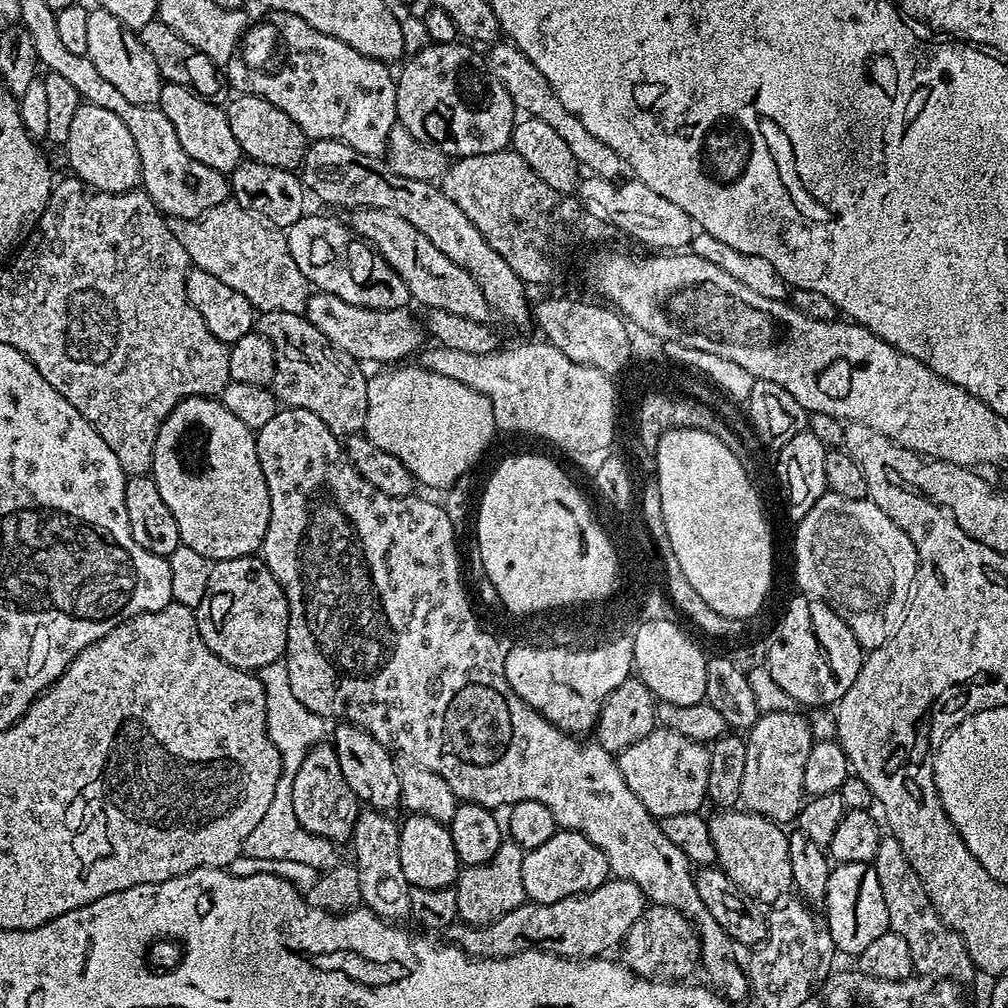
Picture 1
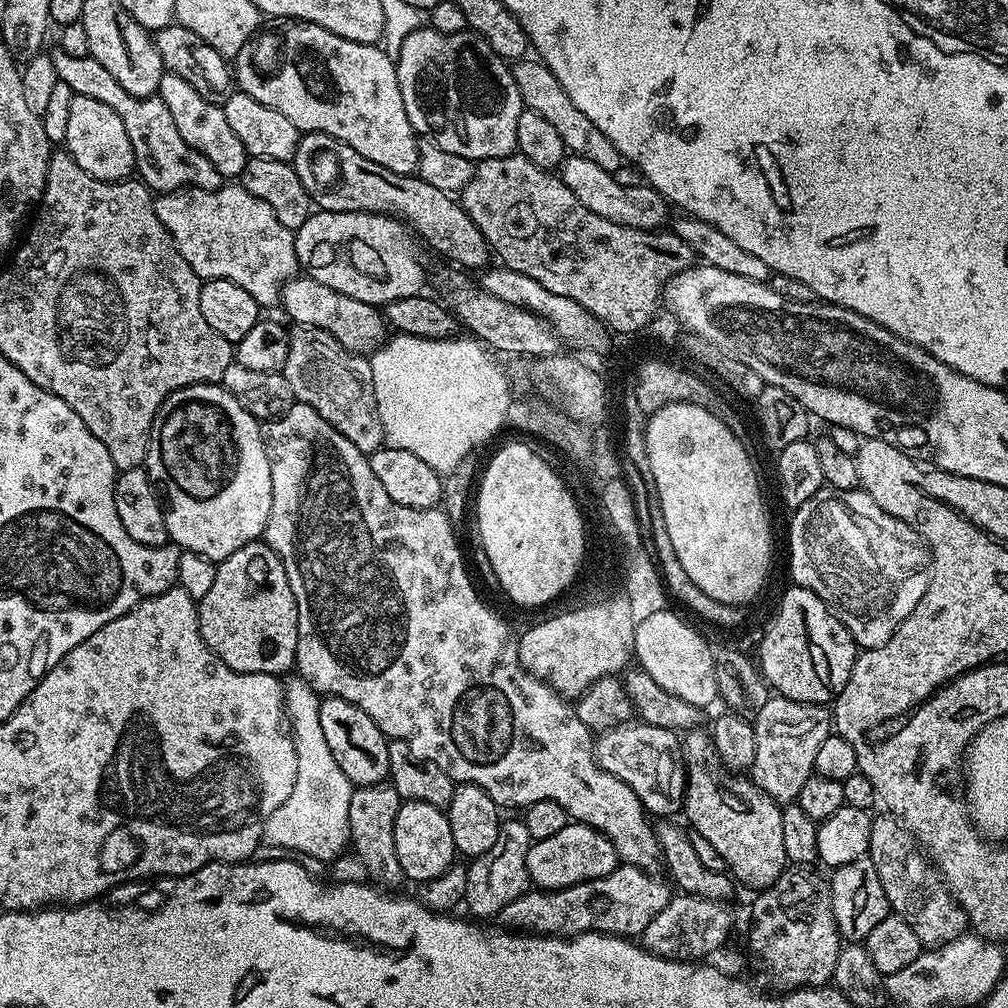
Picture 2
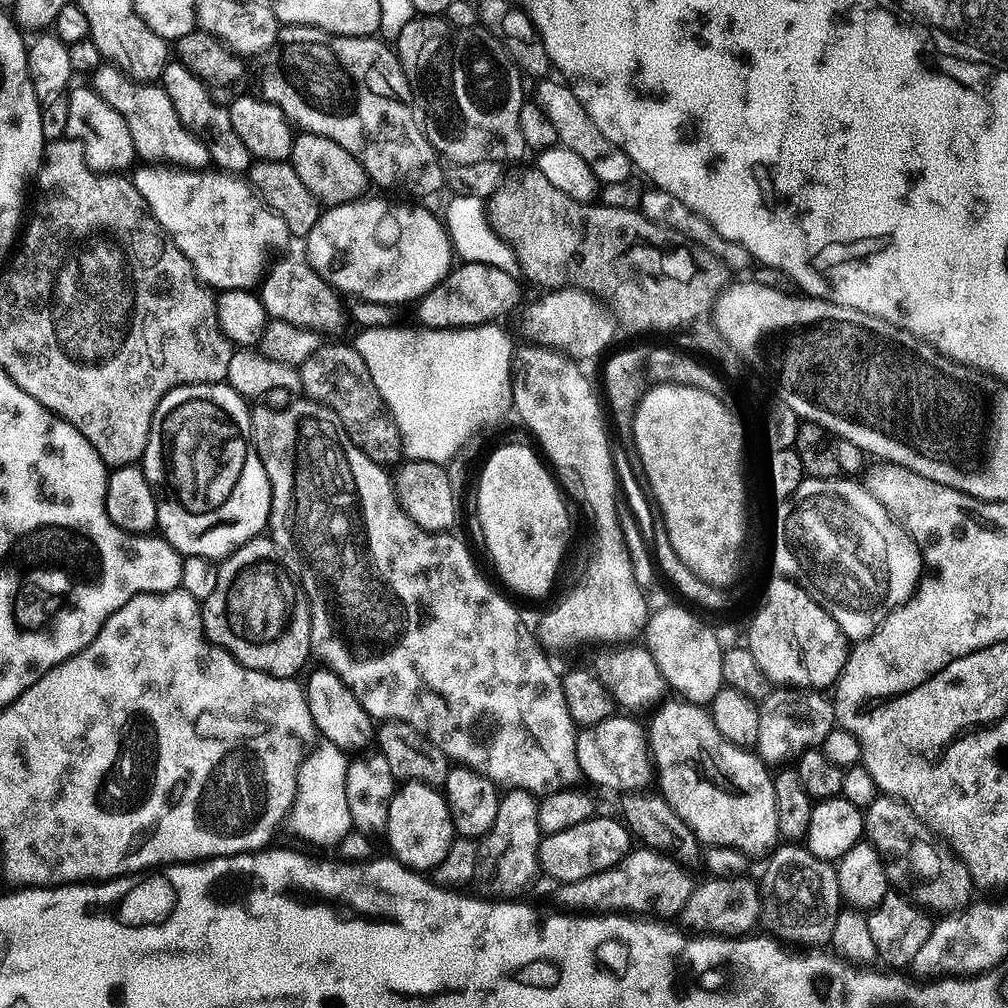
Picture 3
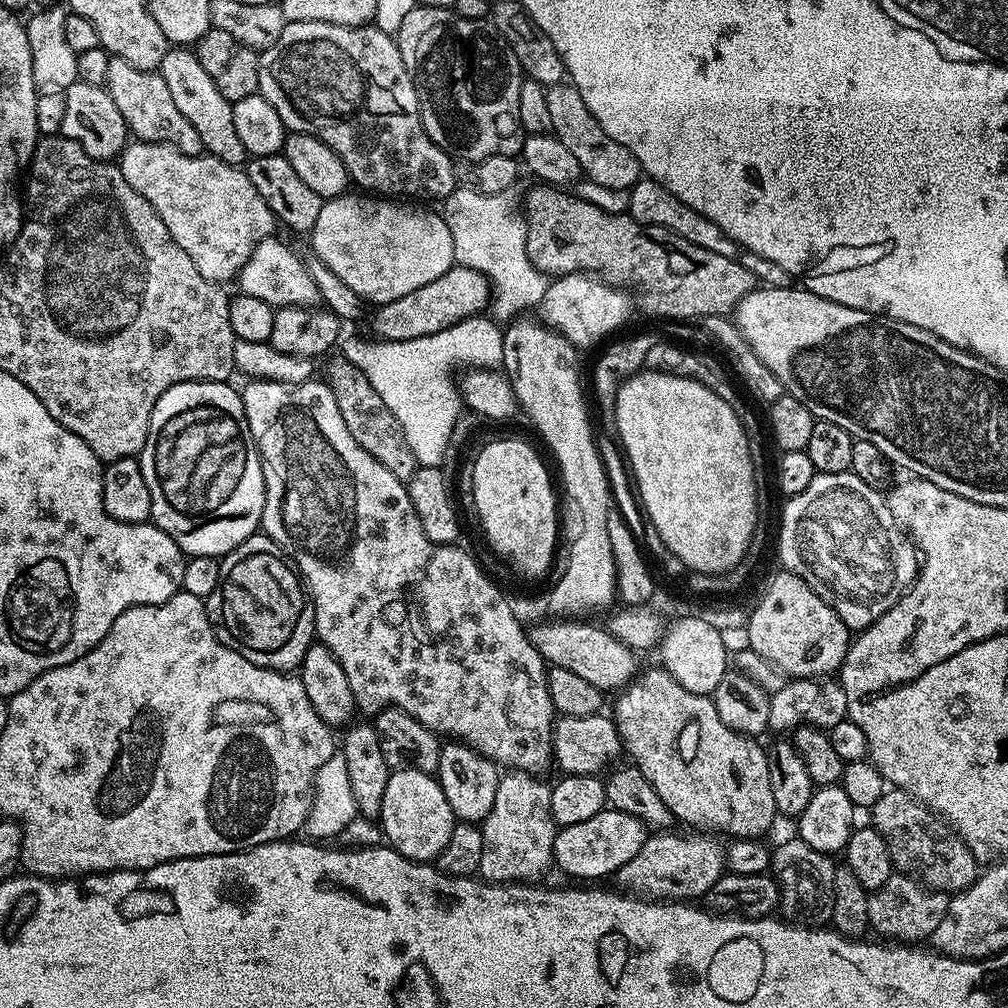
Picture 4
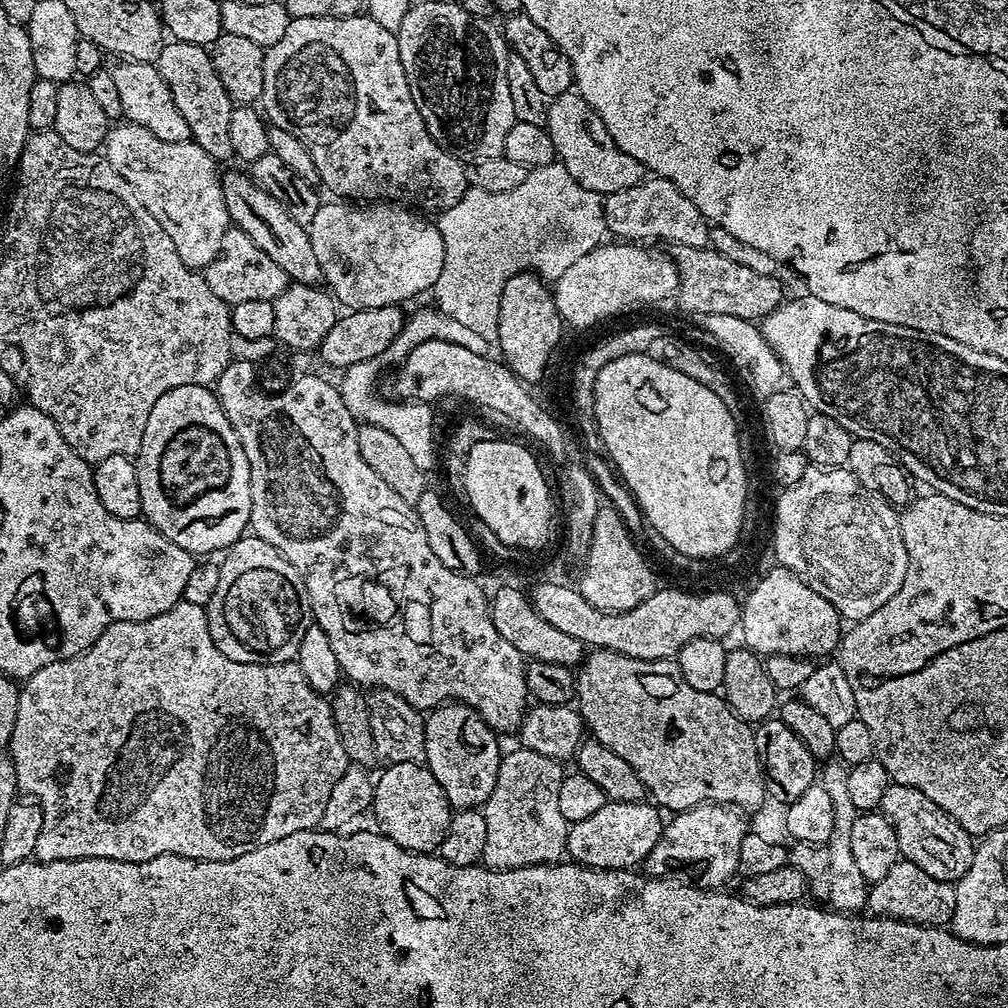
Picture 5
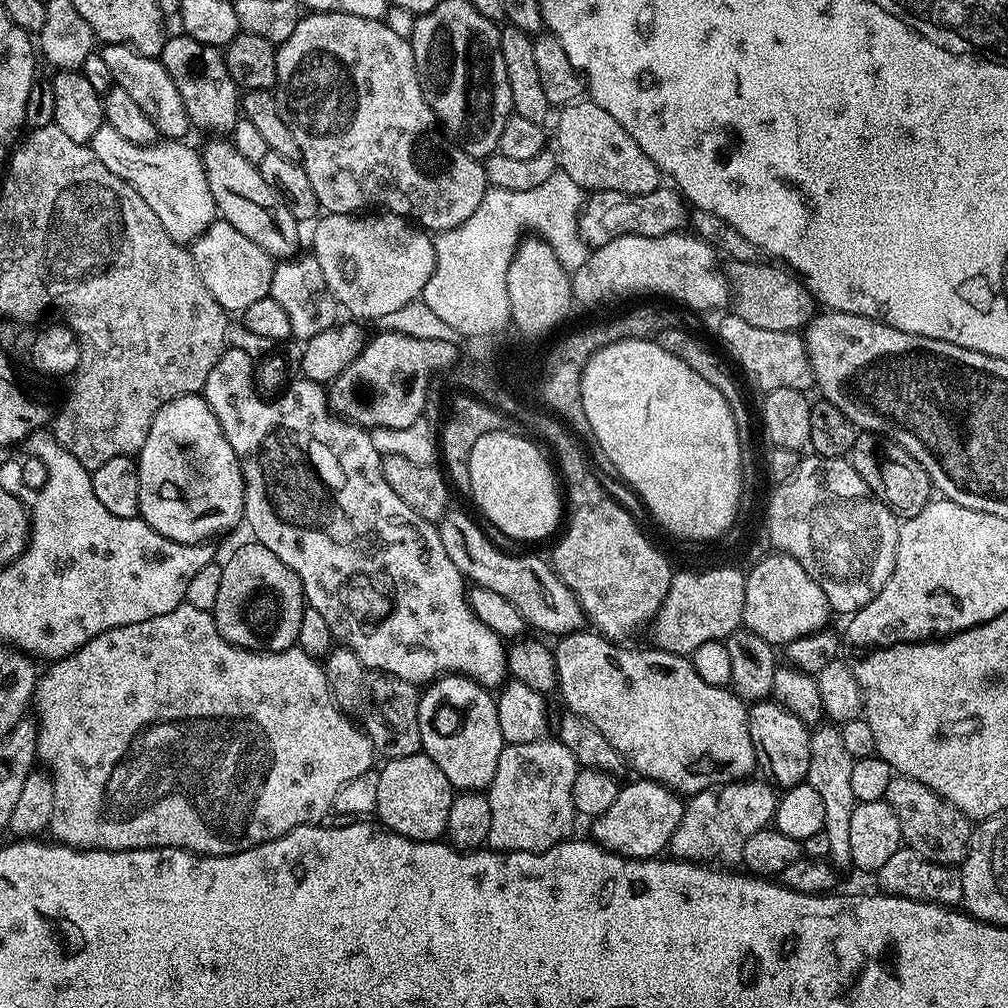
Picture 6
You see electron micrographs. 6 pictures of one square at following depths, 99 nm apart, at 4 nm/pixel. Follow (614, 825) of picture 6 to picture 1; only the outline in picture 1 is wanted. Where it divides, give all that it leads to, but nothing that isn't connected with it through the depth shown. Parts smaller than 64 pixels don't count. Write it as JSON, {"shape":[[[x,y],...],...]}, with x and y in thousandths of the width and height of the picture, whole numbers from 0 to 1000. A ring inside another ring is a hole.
{"shape":[[[553,823],[538,839],[523,842],[518,855],[518,879],[521,890],[530,897],[545,897],[558,891],[583,885],[605,872],[601,847],[576,825]]]}

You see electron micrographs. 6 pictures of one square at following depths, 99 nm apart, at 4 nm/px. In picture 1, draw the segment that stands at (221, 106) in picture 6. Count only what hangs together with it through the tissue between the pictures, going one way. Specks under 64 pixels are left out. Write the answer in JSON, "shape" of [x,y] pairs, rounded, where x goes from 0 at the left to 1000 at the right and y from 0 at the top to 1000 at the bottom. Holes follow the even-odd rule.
{"shape":[[[164,81],[159,90],[157,105],[173,124],[173,133],[177,133],[181,149],[185,149],[185,153],[188,153],[192,161],[200,161],[200,165],[208,165],[208,169],[223,173],[229,173],[238,164],[240,152],[228,129],[225,110],[219,104],[217,107],[207,96],[197,95],[185,85]]]}

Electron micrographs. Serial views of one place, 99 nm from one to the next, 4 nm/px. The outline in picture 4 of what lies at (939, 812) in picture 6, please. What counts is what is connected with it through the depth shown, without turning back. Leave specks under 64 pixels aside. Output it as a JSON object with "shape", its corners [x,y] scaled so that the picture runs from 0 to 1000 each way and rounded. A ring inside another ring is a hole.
{"shape":[[[878,784],[875,792],[863,803],[864,820],[879,835],[879,843],[890,866],[912,873],[927,885],[947,887],[958,884],[970,868],[970,854],[960,836],[945,825],[928,806],[903,788],[892,784]]]}

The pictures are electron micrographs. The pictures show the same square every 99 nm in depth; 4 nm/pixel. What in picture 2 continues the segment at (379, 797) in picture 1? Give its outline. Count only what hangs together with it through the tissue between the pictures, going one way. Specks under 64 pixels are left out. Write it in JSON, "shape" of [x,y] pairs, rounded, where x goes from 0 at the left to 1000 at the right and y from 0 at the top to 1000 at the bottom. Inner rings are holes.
{"shape":[[[322,690],[317,696],[315,716],[319,716],[319,728],[323,731],[323,740],[327,740],[327,748],[331,748],[331,756],[339,760],[339,768],[343,768],[348,778],[362,782],[386,773],[386,733],[375,720],[371,720],[371,712],[367,712],[363,704],[334,690]]]}

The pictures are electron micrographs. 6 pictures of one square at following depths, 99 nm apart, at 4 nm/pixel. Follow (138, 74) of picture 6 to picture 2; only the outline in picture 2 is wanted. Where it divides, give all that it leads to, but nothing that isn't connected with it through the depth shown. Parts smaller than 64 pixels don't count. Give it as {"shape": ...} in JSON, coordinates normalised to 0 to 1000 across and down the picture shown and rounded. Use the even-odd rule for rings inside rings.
{"shape":[[[59,50],[51,53],[56,70],[56,78],[65,81],[71,92],[85,97],[94,97],[109,105],[117,117],[121,117],[121,125],[125,125],[125,134],[129,137],[129,145],[133,145],[135,171],[138,178],[146,183],[152,191],[162,192],[176,190],[178,187],[203,187],[209,190],[219,186],[220,176],[196,149],[185,145],[181,133],[177,133],[177,125],[173,125],[173,116],[165,109],[165,101],[154,95],[134,95],[125,93],[121,85],[101,66],[93,57],[86,55],[73,58],[73,54],[65,54]]]}

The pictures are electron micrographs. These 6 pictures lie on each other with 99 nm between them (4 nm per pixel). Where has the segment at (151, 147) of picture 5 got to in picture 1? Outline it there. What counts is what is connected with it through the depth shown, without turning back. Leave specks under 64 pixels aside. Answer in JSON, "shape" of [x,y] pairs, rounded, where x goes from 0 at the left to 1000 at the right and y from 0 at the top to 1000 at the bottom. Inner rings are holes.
{"shape":[[[229,196],[221,198],[219,202],[212,204],[194,218],[182,218],[172,214],[169,221],[173,236],[177,236],[181,248],[185,248],[188,259],[193,265],[204,268],[204,272],[212,272],[212,276],[224,280],[228,288],[236,288],[236,292],[240,292],[250,301],[251,307],[301,311],[306,303],[308,283],[304,272],[296,268],[296,260],[292,260],[292,252],[288,252],[283,227],[260,216],[260,212],[252,212],[244,208],[235,198]]]}

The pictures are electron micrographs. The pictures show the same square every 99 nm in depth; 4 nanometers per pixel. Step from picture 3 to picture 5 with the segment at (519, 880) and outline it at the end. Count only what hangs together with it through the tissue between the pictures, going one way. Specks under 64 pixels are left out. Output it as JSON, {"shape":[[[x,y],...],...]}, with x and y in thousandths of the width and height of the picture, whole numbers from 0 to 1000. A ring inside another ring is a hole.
{"shape":[[[512,740],[508,747],[501,749],[494,760],[494,776],[490,776],[490,784],[486,792],[478,800],[482,812],[482,843],[478,854],[481,861],[521,861],[527,857],[551,857],[561,852],[563,843],[563,813],[558,812],[558,804],[554,804],[554,784],[558,784],[558,776],[562,769],[561,759],[550,752],[544,752],[542,748],[534,748],[530,744],[519,740]]]}

